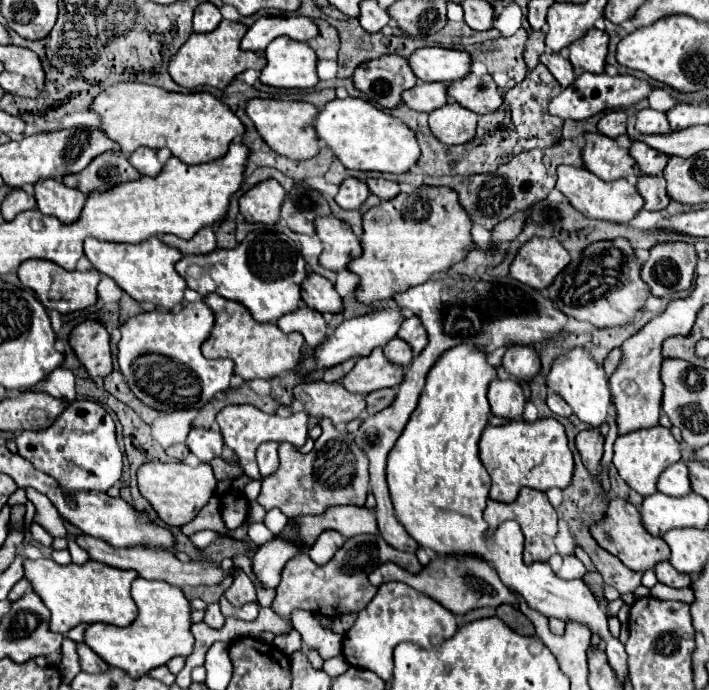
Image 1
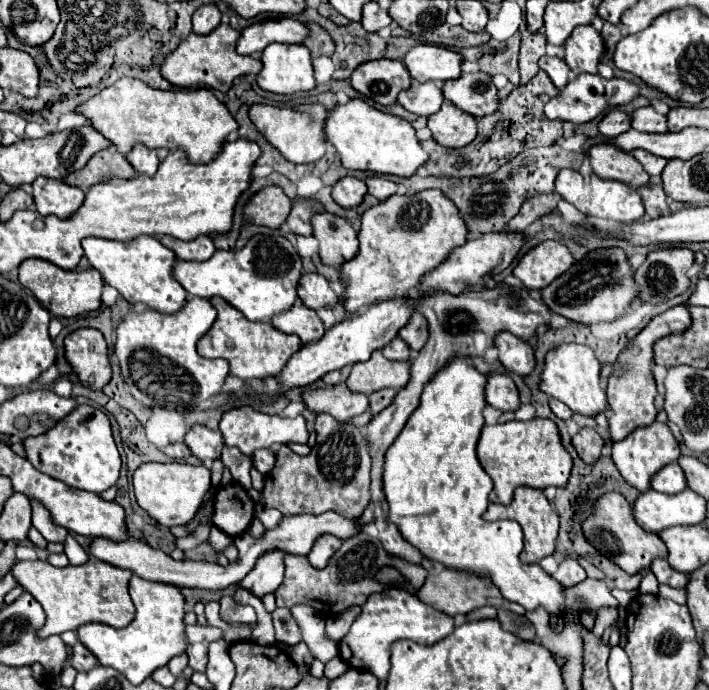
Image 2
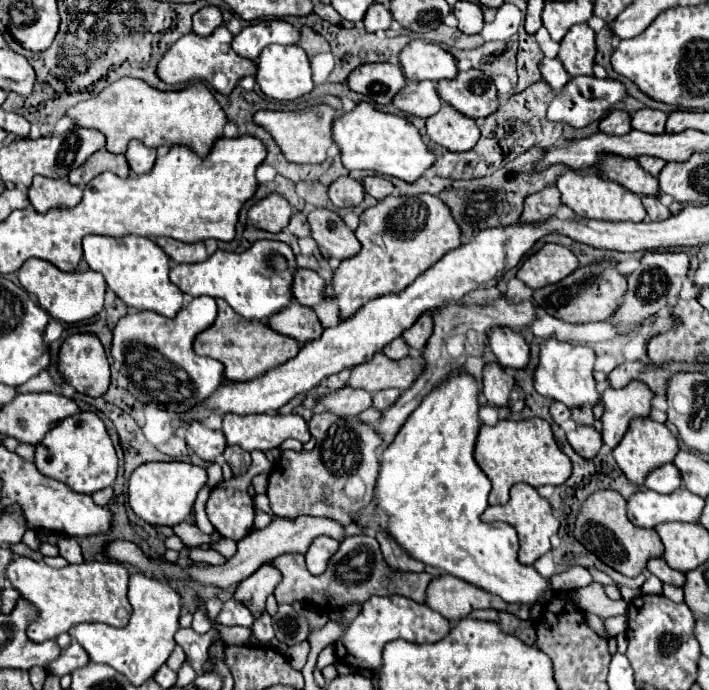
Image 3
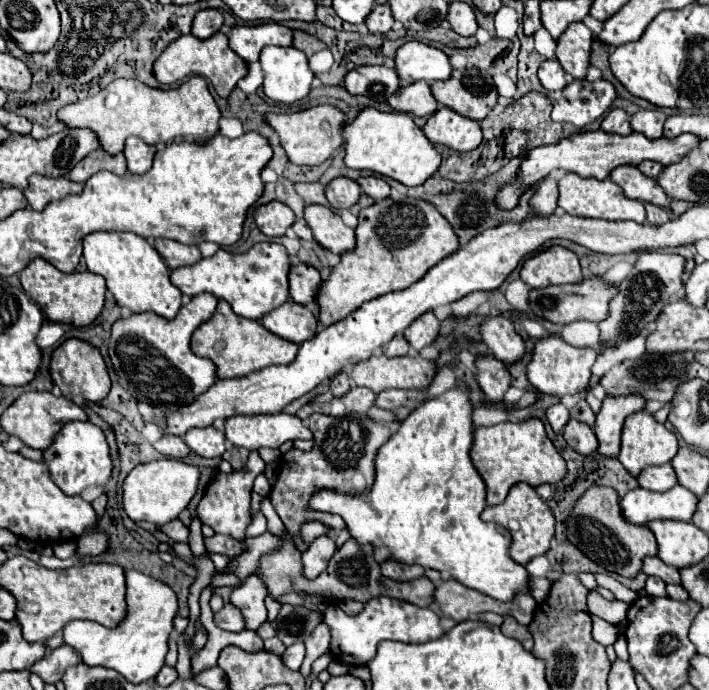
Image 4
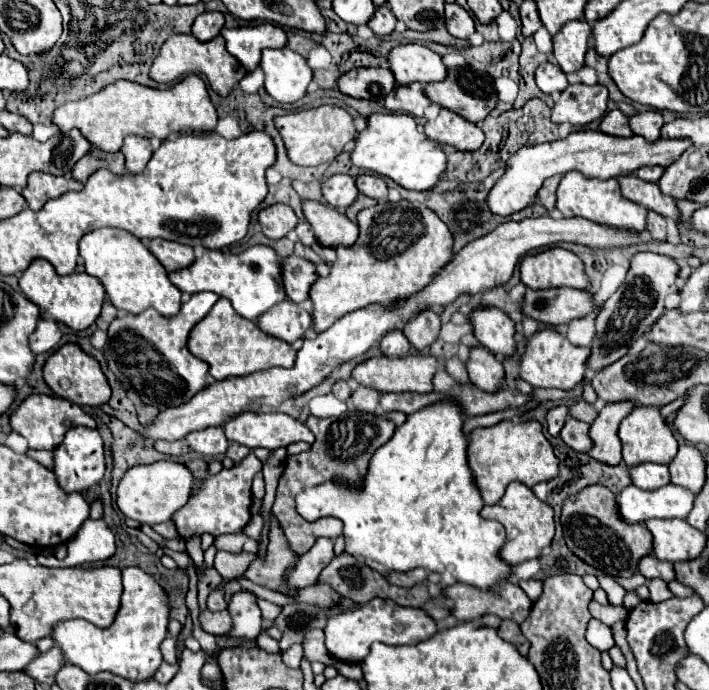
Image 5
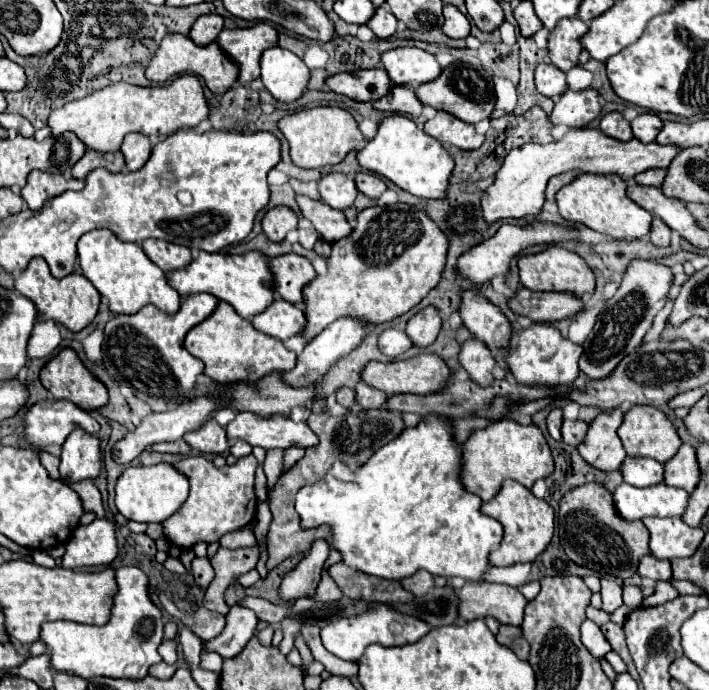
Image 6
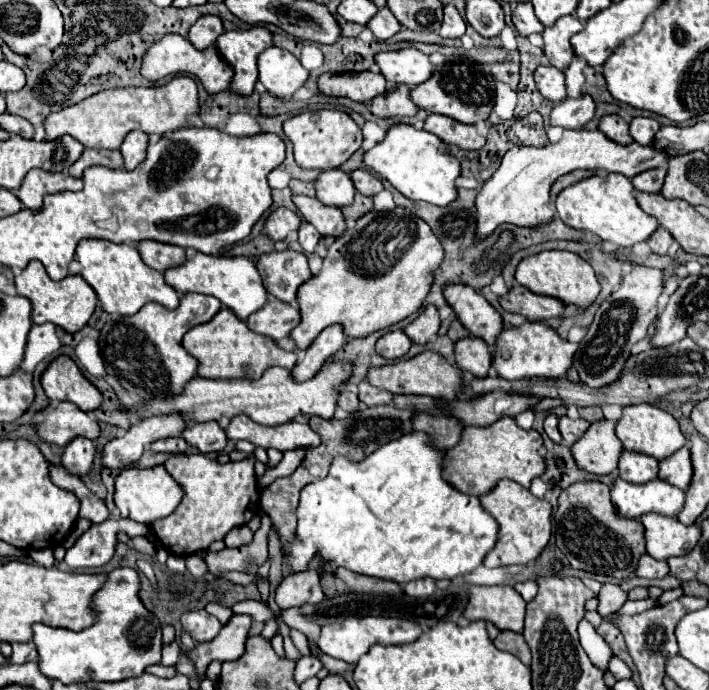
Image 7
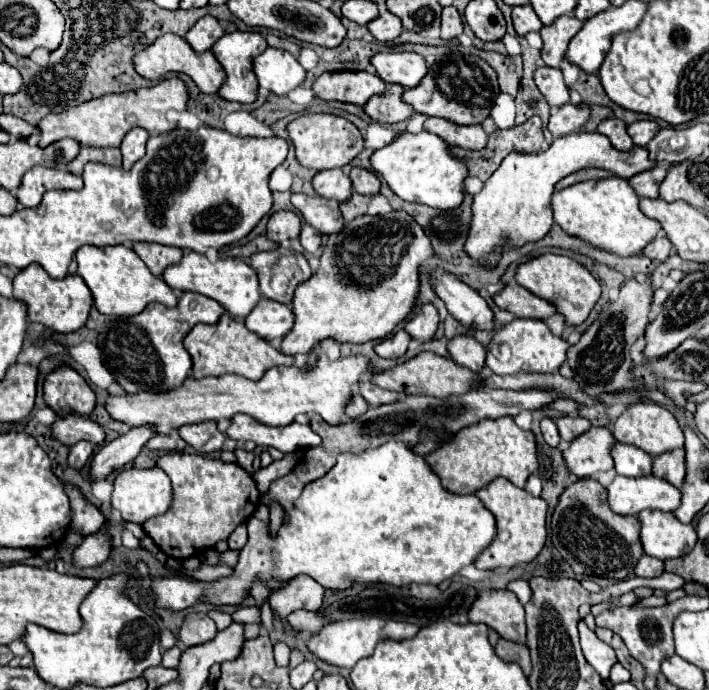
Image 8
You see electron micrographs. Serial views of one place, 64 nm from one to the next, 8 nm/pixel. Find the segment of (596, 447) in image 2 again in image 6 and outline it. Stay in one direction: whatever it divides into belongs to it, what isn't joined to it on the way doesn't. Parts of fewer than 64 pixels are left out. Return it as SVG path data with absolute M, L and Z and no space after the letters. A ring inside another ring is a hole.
M564 418L564 424L562 424L562 440L566 444L570 444L570 446L578 446L584 440L586 430L588 430L588 424L586 422Z

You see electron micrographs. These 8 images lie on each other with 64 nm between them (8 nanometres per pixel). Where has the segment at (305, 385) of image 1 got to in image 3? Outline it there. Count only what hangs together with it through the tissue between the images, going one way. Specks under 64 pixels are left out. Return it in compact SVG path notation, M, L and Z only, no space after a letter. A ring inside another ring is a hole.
M350 386L342 388L340 392L332 392L320 400L320 408L336 416L358 416L370 406L372 406L372 394Z

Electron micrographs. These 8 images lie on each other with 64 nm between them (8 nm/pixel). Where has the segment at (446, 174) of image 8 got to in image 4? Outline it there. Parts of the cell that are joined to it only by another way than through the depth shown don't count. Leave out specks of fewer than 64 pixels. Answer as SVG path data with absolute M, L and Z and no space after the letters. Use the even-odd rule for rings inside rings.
M366 108L344 126L344 140L344 162L348 168L370 170L386 178L394 178L404 186L424 184L438 172L442 162L442 156L436 152L434 144L428 142L424 132L414 124L414 118L410 114L378 112L374 108Z

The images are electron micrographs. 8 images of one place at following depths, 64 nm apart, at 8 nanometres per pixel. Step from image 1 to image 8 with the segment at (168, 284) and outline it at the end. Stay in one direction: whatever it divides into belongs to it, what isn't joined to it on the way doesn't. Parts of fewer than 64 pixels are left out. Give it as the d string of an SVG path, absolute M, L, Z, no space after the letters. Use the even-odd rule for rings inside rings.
M82 246L76 252L78 274L86 282L92 292L94 306L100 314L106 316L136 316L140 314L150 302L160 302L164 306L174 306L178 302L176 292L162 280L152 276L144 262L132 252L128 246Z

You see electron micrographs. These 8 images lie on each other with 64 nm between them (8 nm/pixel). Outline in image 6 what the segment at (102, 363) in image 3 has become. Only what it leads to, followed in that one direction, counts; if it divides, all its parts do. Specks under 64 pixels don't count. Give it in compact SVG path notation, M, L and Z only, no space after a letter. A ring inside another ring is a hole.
M60 350L40 372L42 386L56 400L70 400L82 410L98 410L108 402L108 390L82 364L74 350Z

